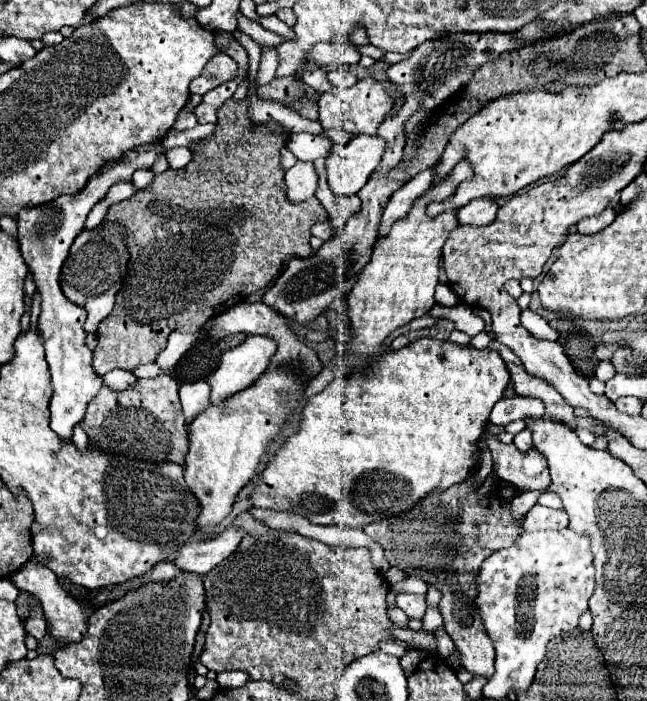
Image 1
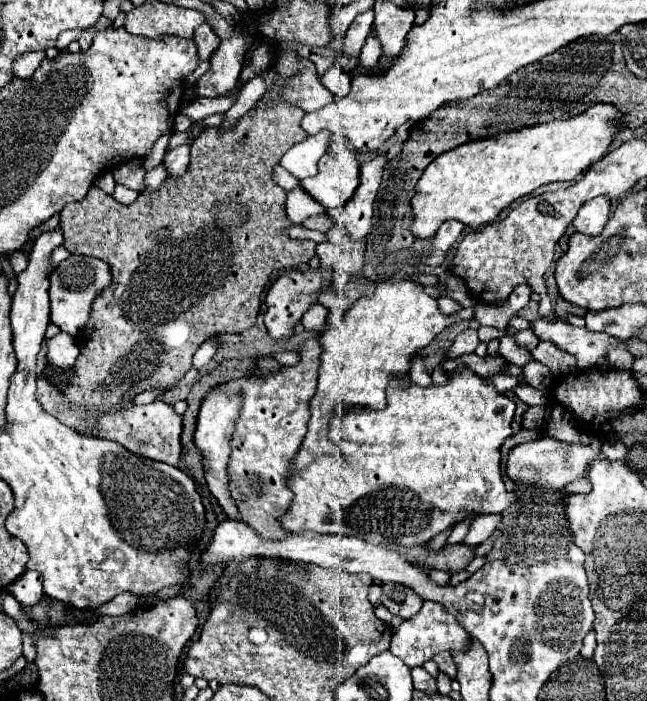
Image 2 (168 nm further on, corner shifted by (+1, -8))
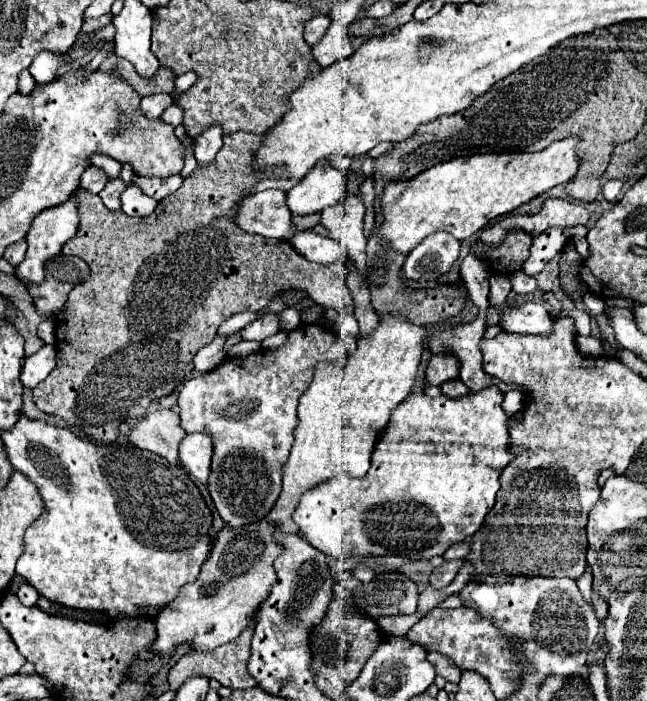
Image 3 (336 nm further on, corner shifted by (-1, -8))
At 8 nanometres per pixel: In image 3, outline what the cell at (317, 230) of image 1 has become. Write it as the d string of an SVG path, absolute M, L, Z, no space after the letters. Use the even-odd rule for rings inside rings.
M268 189L244 198L236 213L236 225L248 233L292 241L300 231L292 225L286 193Z

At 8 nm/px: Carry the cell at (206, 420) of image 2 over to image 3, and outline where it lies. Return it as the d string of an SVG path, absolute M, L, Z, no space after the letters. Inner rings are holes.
M192 433L186 435L180 443L180 463L188 469L198 481L208 483L210 461L214 455L214 441L208 433Z

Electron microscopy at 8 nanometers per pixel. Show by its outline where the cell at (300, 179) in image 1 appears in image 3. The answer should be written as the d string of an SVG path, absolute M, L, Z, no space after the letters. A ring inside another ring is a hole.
M310 213L310 215L294 215L294 225L302 229L312 229L320 221L320 213Z

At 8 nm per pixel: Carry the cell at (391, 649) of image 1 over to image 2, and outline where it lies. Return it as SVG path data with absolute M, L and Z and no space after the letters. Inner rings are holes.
M424 601L422 609L408 621L404 621L394 633L392 633L392 645L390 651L400 657L408 667L416 667L426 663L428 659L432 659L432 655L436 655L438 651L468 651L472 645L470 635L464 631L464 627L460 627L460 623L456 623L456 617L446 613L442 605L432 603L432 601Z

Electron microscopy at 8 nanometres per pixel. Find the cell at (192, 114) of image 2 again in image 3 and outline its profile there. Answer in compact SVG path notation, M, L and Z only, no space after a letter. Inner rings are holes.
M170 105L164 113L162 113L162 121L166 121L166 123L170 123L170 125L182 125L182 117L184 117L184 113L182 113L182 109L178 109L178 105Z

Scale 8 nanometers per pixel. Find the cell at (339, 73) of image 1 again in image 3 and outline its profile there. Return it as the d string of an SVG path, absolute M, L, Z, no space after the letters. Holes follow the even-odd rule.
M332 23L332 27L324 35L324 39L312 49L312 53L322 69L330 67L336 61L350 57L354 53L354 49L352 49L350 39L348 39L348 29L338 25L338 23Z

